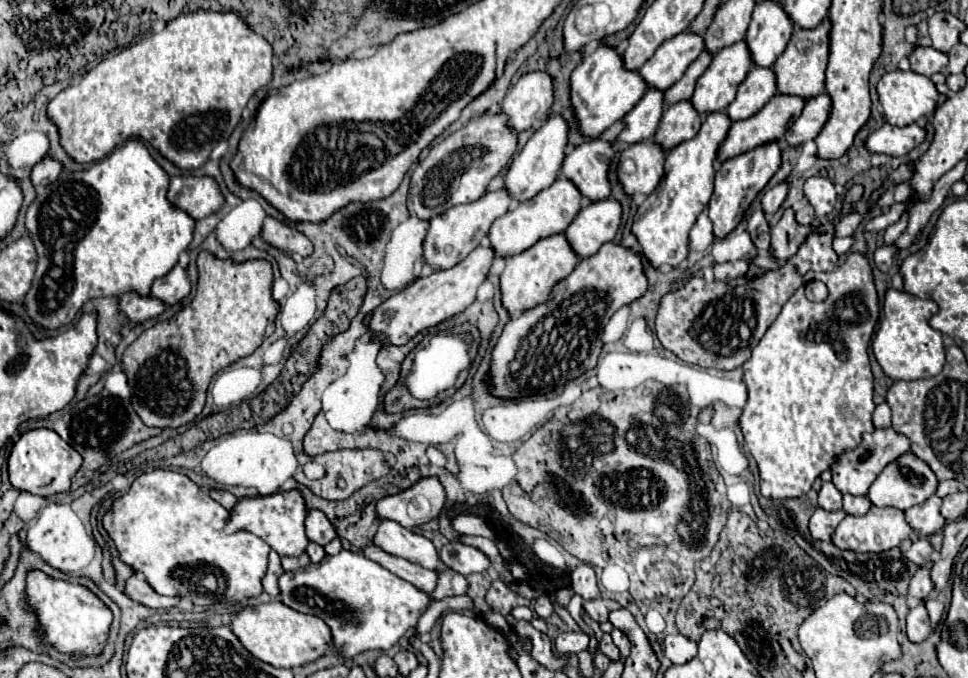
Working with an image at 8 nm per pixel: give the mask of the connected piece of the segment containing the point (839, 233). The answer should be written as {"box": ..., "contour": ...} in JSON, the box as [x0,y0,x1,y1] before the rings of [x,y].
{"box":[833,215,863,237],"contour":[[[845,215],[841,217],[835,225],[833,225],[833,233],[835,237],[847,237],[847,235],[853,235],[853,231],[857,229],[857,225],[863,221],[863,215]]]}

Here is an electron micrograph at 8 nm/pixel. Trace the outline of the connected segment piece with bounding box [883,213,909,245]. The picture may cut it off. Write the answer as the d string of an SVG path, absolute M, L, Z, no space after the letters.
M905 213L897 223L893 223L891 227L887 227L887 229L885 229L885 235L883 235L885 245L891 245L891 243L895 243L895 241L897 241L897 237L907 229L907 219L909 219L909 213Z

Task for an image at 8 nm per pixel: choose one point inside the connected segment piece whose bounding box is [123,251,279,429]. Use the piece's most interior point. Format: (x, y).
(169, 366)

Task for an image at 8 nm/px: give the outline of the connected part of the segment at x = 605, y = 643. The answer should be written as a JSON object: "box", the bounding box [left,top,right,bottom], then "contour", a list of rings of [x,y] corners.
{"box":[599,633,619,661],"contour":[[[603,633],[603,637],[599,639],[599,649],[601,649],[601,653],[605,653],[611,661],[617,661],[617,659],[619,659],[619,649],[617,649],[615,643],[611,641],[611,635],[609,635],[609,633]]]}

